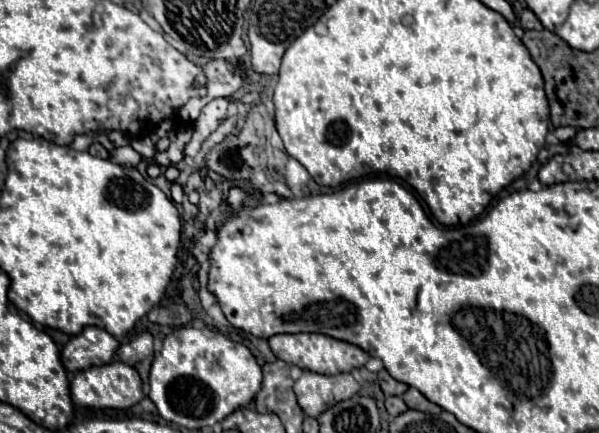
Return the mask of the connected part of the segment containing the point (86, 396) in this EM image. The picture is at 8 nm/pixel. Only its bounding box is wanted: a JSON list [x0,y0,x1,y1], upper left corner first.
[71,360,143,408]

